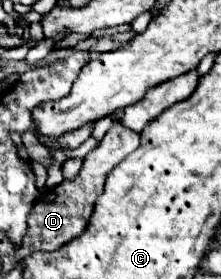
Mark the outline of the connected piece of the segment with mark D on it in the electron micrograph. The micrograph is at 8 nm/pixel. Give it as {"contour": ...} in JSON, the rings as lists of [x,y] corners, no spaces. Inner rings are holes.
{"contour":[[[120,120],[114,122],[114,126],[106,132],[100,146],[84,158],[84,164],[82,164],[78,176],[74,180],[66,180],[60,186],[52,188],[54,190],[52,194],[42,194],[38,198],[38,202],[34,204],[34,208],[28,216],[28,232],[26,232],[24,242],[18,250],[18,260],[26,258],[36,250],[58,250],[60,246],[64,246],[72,238],[80,236],[88,224],[92,210],[94,210],[96,198],[104,190],[104,182],[106,182],[108,172],[114,166],[118,166],[118,162],[122,162],[128,154],[132,154],[138,148],[138,144],[140,144],[140,134],[136,134],[134,130],[128,130],[126,126],[120,126]],[[56,190],[72,190],[72,194],[70,192],[56,192]]]}

